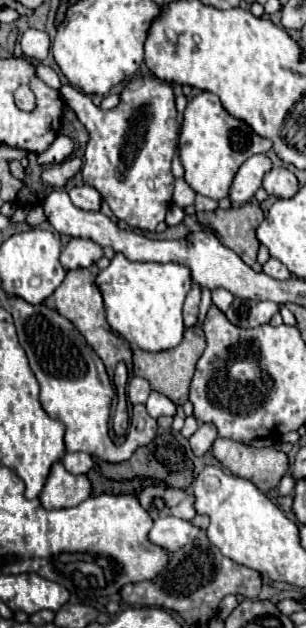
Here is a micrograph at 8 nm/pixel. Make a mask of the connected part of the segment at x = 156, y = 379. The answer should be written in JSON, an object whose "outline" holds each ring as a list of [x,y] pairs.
{"outline":[[[187,329],[183,341],[173,349],[159,351],[159,353],[147,353],[147,351],[135,349],[133,351],[133,373],[147,379],[151,383],[153,391],[163,393],[175,405],[183,405],[187,401],[187,395],[189,395],[189,383],[191,383],[191,377],[195,373],[195,363],[201,357],[203,349],[205,349],[203,335],[197,335],[193,329]]]}

